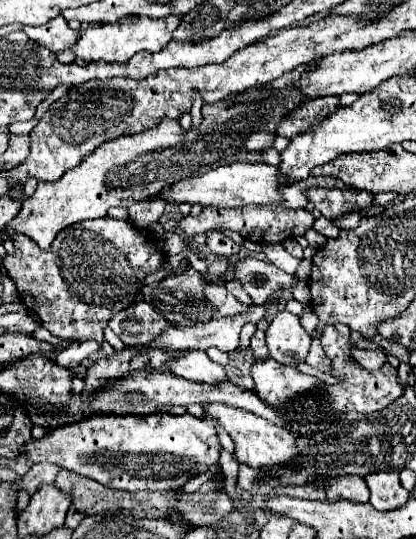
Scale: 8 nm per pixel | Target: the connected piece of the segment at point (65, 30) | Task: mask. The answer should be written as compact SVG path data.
M54 17L46 25L40 25L40 27L24 27L22 31L28 35L30 41L34 41L36 45L46 47L54 53L72 47L78 39L78 33L74 33L68 27L66 19L62 19L62 17Z

